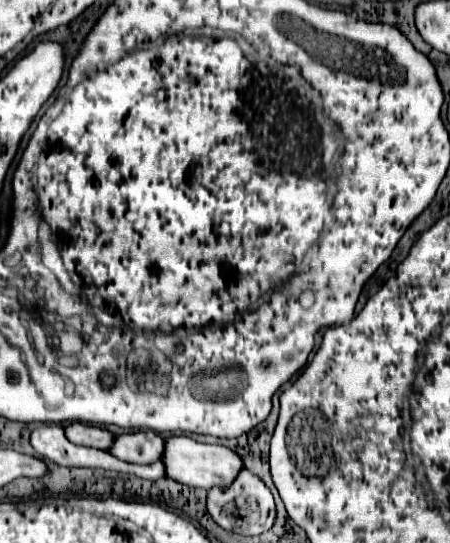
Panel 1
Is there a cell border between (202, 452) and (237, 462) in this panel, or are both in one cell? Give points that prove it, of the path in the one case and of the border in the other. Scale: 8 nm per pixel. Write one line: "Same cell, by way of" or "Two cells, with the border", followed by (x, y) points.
Same cell, by way of (220, 460)

